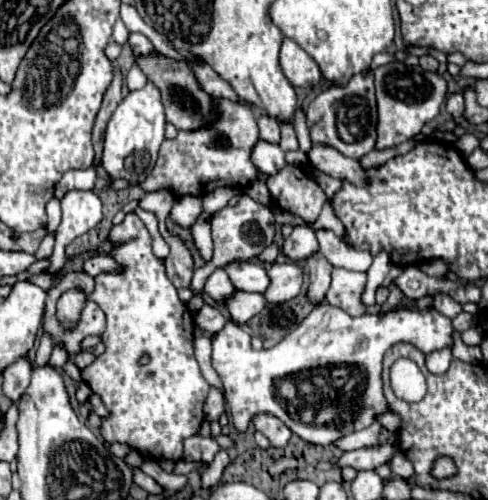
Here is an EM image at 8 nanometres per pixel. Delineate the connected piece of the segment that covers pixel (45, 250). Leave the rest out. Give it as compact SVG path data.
M50 232L50 234L42 240L42 244L40 244L40 248L38 248L36 256L38 256L38 258L50 256L50 254L52 254L52 250L54 250L54 240L56 240L56 234L54 234L54 232Z

